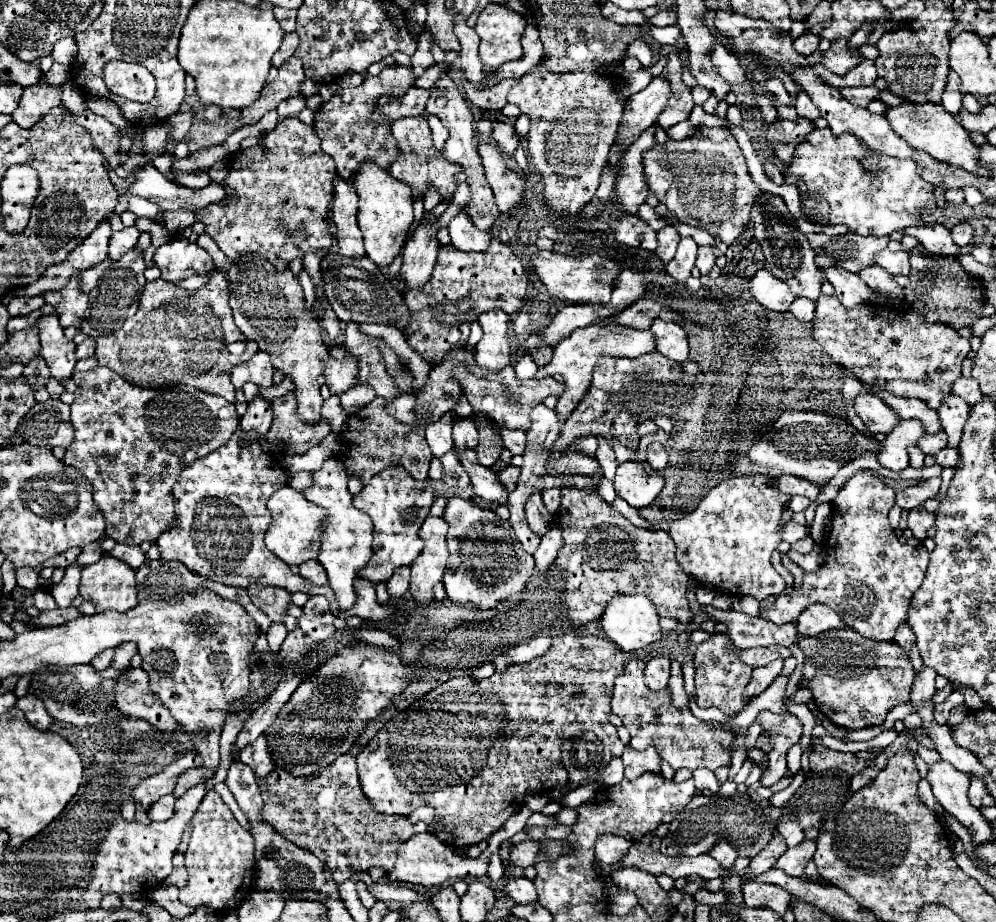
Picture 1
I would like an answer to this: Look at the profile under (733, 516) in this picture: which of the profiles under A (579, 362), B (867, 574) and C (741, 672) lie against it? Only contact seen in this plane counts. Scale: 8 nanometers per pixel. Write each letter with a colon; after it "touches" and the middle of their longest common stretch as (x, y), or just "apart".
A: apart
B: touches (771, 594)
C: apart

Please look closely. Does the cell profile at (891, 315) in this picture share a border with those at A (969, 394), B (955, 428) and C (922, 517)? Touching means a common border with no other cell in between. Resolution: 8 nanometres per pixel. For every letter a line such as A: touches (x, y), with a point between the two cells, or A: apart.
A: touches (953, 382)
B: touches (943, 400)
C: apart

